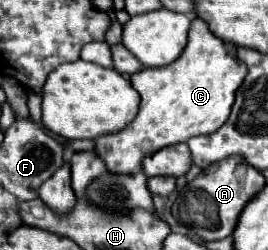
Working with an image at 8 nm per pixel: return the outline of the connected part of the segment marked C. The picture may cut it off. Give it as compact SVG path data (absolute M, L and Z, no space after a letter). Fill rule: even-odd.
M193 18L189 42L183 54L163 68L143 68L131 76L131 84L141 96L139 112L129 126L115 134L95 140L95 152L107 162L107 170L115 174L133 174L141 168L141 160L165 146L187 142L199 134L211 134L225 124L235 90L247 76L247 66L237 60L237 46L223 42L211 34L201 18Z

